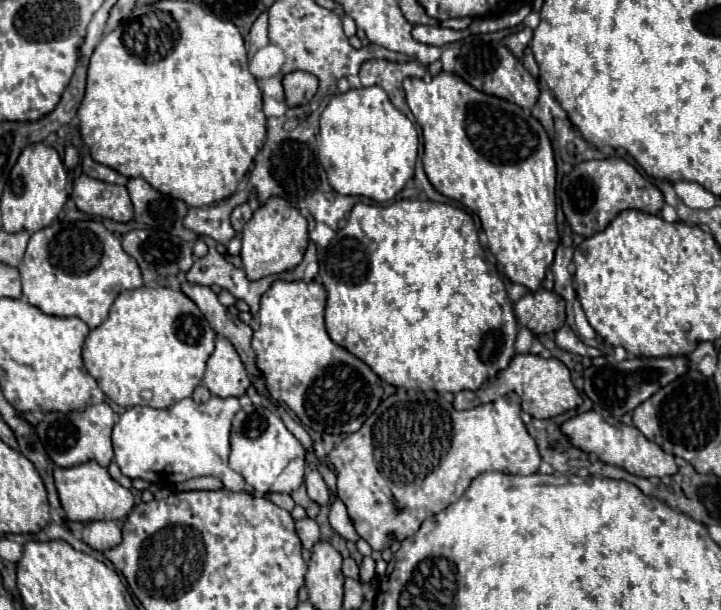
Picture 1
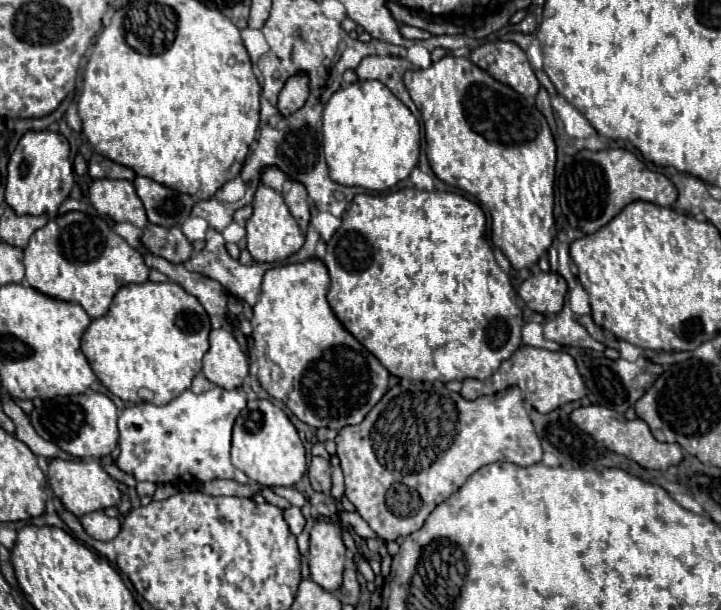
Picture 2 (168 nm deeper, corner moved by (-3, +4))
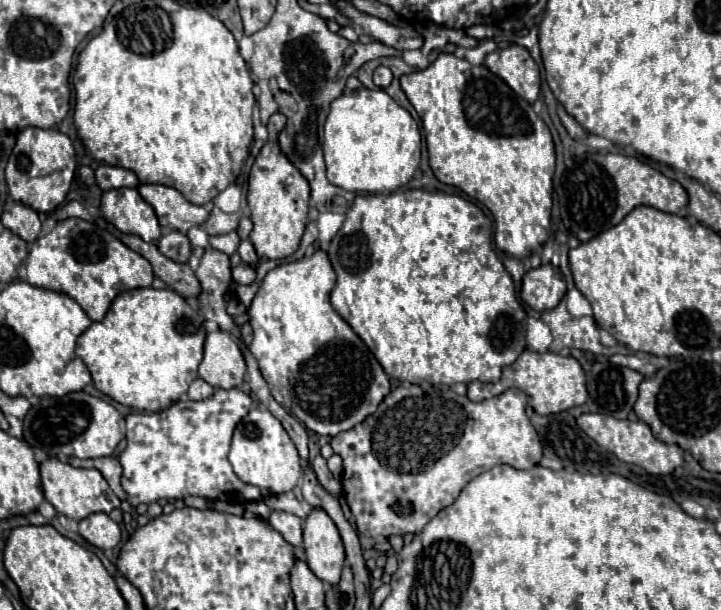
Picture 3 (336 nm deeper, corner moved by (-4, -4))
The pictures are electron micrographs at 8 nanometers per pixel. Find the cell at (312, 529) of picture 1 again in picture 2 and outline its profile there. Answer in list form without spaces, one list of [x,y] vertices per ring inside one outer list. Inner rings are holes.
[[[289,506],[287,510],[283,510],[283,518],[285,518],[285,522],[289,524],[289,530],[291,530],[295,536],[299,536],[301,530],[303,530],[303,526],[305,526],[305,518],[303,518],[301,510],[299,510],[297,506]]]

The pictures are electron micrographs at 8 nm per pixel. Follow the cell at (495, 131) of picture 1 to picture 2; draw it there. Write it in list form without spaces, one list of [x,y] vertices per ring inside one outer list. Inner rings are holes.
[[[451,54],[443,56],[439,62],[433,62],[429,68],[421,70],[407,70],[405,72],[405,86],[415,102],[415,106],[421,110],[421,118],[425,122],[425,140],[427,140],[427,158],[429,158],[429,164],[431,164],[431,170],[435,172],[435,176],[439,180],[443,180],[445,184],[449,186],[457,186],[461,190],[465,190],[467,194],[475,196],[489,212],[491,212],[491,218],[493,218],[493,244],[497,248],[503,250],[503,254],[509,258],[511,266],[515,270],[521,270],[521,268],[533,268],[537,264],[537,260],[541,258],[541,254],[551,246],[553,242],[553,236],[555,236],[555,220],[553,220],[553,182],[555,182],[555,142],[553,142],[553,134],[547,126],[547,120],[545,116],[533,106],[535,104],[535,98],[523,98],[521,94],[517,94],[511,86],[507,84],[501,84],[499,80],[495,80],[493,76],[489,76],[485,70],[481,70],[479,66],[475,66],[469,58],[461,56],[461,58],[455,58]]]

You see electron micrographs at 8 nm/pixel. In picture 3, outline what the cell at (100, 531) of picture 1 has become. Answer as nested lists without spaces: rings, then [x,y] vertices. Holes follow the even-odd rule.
[[[90,514],[80,522],[78,530],[92,546],[100,550],[110,550],[120,542],[120,526],[108,514]]]

